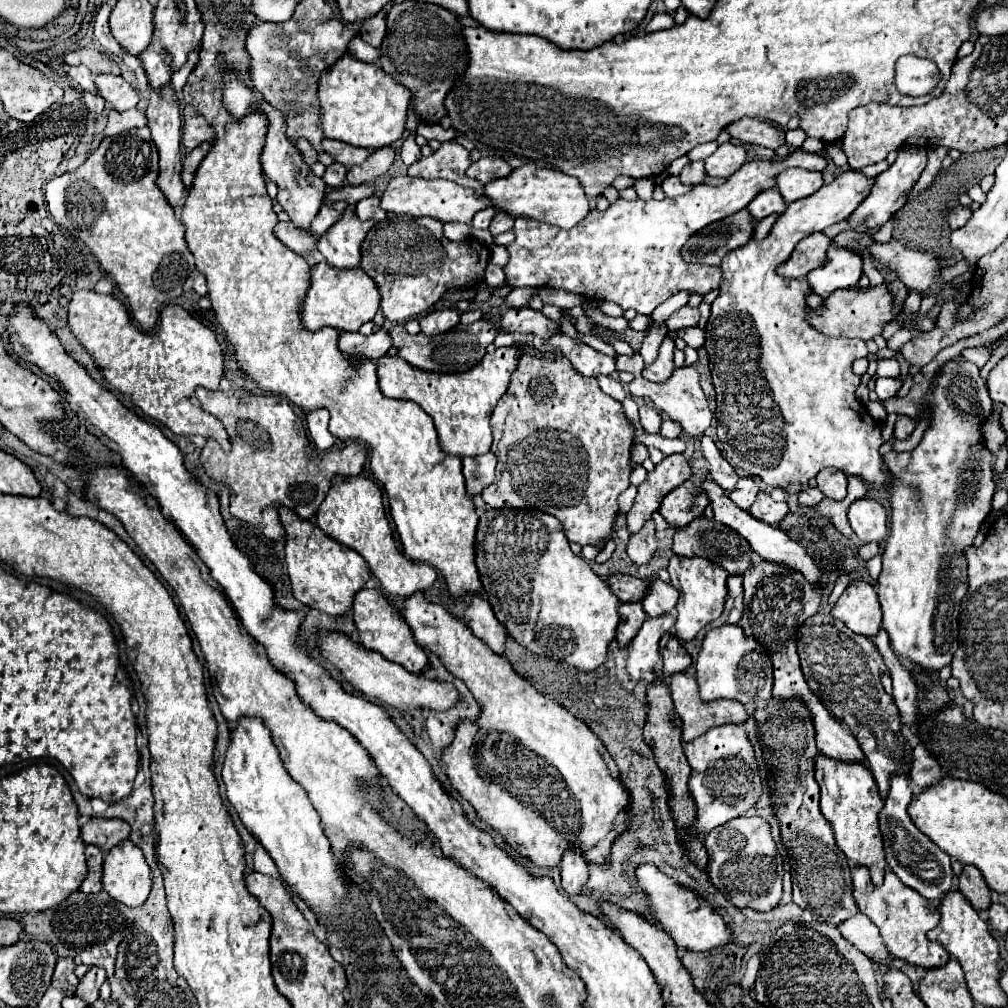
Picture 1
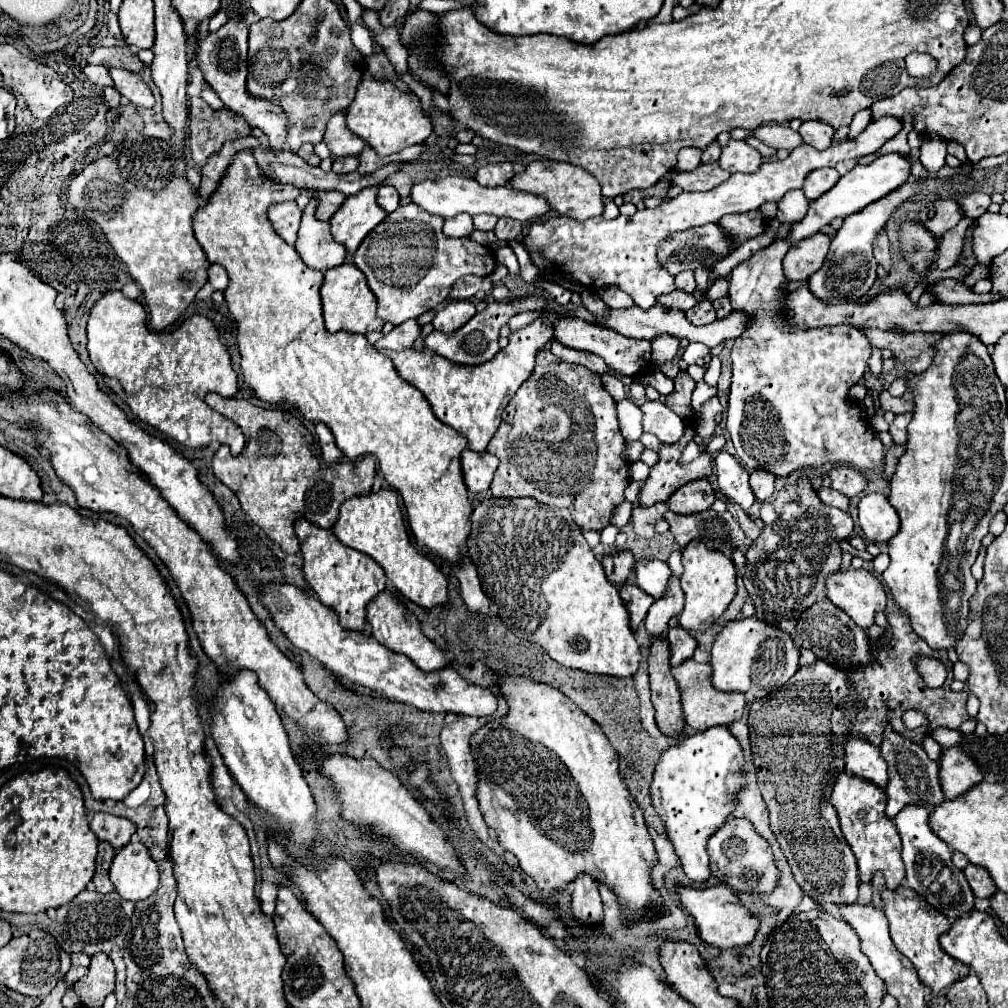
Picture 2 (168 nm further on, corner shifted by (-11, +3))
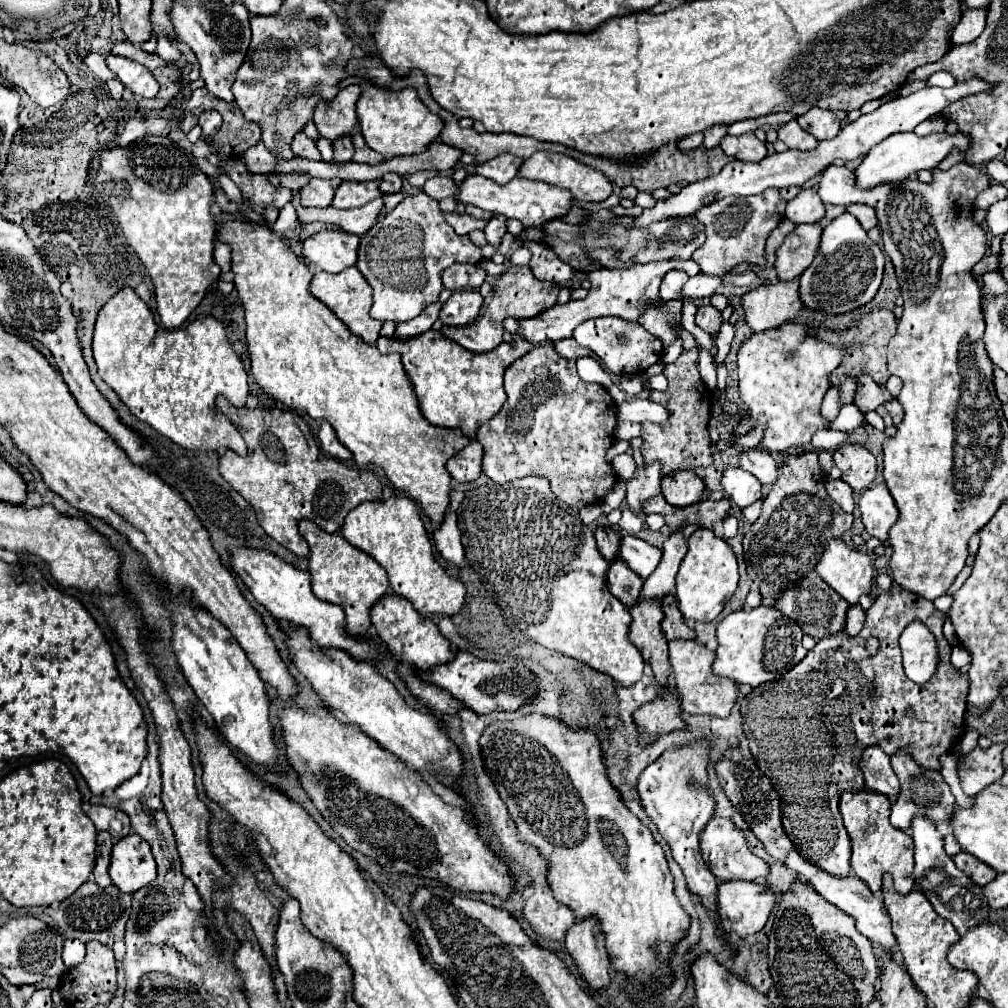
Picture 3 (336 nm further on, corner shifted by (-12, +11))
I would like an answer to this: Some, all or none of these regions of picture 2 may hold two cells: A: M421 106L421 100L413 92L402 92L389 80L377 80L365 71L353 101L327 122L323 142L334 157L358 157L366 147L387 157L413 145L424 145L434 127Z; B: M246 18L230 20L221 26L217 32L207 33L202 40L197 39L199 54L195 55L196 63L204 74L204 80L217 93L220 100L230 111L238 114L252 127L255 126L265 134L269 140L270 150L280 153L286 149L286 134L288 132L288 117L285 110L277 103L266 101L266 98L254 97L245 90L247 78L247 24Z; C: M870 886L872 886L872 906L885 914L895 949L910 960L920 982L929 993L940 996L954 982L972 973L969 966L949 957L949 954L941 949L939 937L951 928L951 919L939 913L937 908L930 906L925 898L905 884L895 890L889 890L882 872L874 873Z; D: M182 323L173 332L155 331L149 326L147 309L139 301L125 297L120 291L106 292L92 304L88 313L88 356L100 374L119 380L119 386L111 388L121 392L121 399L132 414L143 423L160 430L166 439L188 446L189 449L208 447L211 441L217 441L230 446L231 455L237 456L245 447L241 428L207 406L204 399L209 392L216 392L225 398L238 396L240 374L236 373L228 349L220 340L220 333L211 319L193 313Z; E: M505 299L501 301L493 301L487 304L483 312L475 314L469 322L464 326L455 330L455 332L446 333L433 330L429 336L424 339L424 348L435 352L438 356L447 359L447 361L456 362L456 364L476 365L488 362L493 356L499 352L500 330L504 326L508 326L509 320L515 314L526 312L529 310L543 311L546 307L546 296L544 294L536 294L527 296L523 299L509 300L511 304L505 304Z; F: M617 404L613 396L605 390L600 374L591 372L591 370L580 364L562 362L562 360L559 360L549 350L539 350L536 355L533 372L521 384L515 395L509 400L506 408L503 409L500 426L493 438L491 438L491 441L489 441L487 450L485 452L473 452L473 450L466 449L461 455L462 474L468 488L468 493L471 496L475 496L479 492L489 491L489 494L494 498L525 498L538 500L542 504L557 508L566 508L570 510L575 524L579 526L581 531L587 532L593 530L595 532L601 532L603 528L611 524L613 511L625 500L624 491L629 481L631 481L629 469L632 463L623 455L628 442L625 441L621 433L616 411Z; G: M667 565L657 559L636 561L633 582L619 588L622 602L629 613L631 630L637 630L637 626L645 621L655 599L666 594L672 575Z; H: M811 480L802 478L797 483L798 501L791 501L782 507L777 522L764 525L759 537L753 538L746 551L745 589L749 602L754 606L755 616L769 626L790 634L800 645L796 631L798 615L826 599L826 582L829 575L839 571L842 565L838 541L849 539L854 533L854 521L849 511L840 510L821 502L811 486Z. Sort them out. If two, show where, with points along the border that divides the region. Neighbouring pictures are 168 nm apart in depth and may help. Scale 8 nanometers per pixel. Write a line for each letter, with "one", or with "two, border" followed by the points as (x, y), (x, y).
A: two, border (346, 110), (345, 124), (368, 146)
B: one
C: one
D: one
E: one
F: two, border (485, 451), (491, 452), (498, 459), (498, 465), (490, 481), (489, 490)
G: two, border (633, 581), (643, 590), (654, 599)
H: one

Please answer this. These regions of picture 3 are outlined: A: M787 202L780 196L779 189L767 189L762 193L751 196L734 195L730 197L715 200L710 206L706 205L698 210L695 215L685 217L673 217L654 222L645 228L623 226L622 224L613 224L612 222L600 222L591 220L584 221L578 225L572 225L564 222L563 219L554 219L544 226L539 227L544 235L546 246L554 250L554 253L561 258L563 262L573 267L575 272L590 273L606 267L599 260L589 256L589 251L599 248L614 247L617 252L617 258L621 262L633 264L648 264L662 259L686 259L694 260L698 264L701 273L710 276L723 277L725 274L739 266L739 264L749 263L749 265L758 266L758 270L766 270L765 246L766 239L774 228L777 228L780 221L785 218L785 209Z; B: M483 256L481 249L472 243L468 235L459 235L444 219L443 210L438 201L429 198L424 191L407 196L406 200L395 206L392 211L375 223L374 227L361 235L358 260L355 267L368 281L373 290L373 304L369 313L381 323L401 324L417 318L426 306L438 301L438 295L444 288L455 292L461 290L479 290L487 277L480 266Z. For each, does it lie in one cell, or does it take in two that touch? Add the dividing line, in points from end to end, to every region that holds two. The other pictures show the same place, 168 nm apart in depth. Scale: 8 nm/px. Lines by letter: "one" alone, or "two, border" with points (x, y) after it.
A: two, border (695, 215), (695, 218), (704, 228), (704, 240), (691, 254), (691, 258)
B: two, border (478, 263), (457, 262), (450, 265), (441, 274), (443, 286)

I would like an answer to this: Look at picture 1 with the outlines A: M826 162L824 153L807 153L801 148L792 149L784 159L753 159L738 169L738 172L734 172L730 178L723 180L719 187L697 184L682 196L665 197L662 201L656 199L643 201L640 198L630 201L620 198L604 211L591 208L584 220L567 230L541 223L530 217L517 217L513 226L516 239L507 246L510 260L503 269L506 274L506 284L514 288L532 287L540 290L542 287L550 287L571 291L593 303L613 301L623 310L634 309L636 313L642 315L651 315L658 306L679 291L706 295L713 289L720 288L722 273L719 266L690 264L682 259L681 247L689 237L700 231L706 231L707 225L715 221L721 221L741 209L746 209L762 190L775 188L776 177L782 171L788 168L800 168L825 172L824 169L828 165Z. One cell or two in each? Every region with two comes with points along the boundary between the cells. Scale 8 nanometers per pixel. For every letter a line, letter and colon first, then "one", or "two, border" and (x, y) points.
A: one

